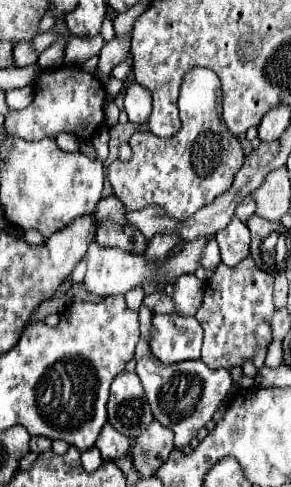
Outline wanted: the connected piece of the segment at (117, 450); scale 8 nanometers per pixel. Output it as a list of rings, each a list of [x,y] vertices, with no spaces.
[[[110,422],[104,424],[104,430],[100,432],[100,438],[96,440],[98,450],[102,452],[104,460],[114,460],[118,456],[124,456],[130,448],[130,438],[120,434]]]

